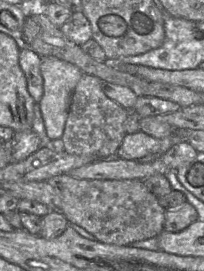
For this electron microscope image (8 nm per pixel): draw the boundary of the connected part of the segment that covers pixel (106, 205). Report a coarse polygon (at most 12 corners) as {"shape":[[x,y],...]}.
{"shape":[[48,179],[55,209],[99,242],[156,238],[142,180]]}

